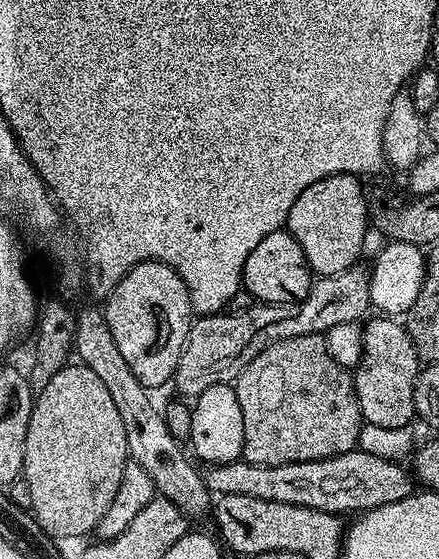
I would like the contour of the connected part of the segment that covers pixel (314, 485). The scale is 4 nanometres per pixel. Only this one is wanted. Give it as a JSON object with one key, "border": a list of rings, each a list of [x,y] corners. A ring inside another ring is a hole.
{"border":[[[356,448],[325,460],[289,465],[259,466],[240,458],[224,465],[206,465],[201,473],[207,489],[219,496],[257,496],[259,499],[317,508],[330,514],[361,514],[385,504],[396,503],[414,493],[414,477],[403,466],[398,461],[383,459]]]}

